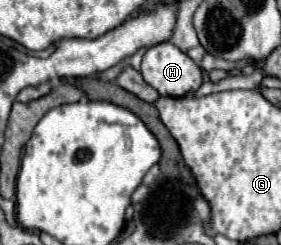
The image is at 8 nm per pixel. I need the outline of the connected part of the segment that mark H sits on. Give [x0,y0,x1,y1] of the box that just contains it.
[140,42,202,96]

